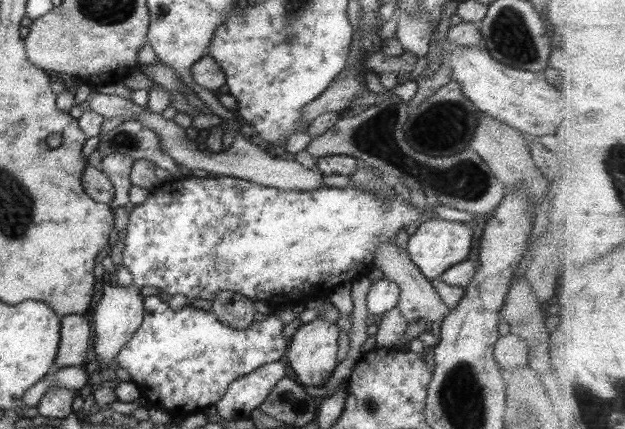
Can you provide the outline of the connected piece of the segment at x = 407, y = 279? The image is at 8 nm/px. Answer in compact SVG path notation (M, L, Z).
M394 237L375 248L373 264L382 270L382 279L387 278L398 285L399 301L397 306L408 323L415 323L422 318L430 321L435 326L440 324L451 311L434 290L431 280L421 273L421 270L413 263L407 251L396 244Z

